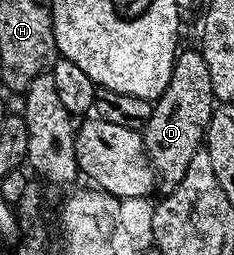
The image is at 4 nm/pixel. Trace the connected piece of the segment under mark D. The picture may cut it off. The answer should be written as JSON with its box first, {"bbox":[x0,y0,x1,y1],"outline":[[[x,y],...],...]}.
{"bbox":[143,49,215,191],"outline":[[[182,49],[173,61],[167,88],[153,102],[151,120],[147,120],[143,131],[145,151],[162,191],[172,191],[183,180],[187,164],[191,164],[191,156],[202,149],[205,129],[209,127],[214,109],[215,99],[211,88],[211,72],[207,72],[207,60],[203,60],[200,49]]]}

